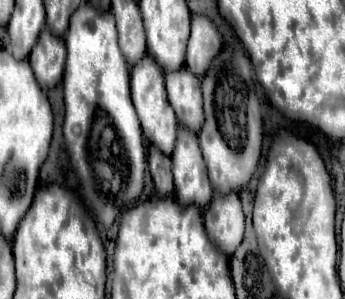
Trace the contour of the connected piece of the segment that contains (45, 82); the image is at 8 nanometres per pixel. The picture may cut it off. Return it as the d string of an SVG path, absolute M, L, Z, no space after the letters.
M48 30L40 32L40 40L36 40L36 46L30 52L30 64L38 84L44 90L54 88L64 74L64 64L66 64L64 40L52 36L52 32Z

